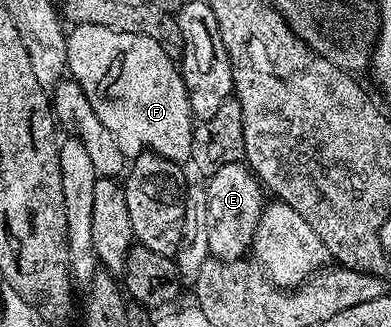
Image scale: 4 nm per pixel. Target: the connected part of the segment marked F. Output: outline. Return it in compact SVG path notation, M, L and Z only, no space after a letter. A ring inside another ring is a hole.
M78 24L75 25L74 31L71 33L68 42L68 72L71 79L78 82L78 86L82 86L82 90L86 94L86 98L90 102L90 106L94 110L94 114L98 114L98 118L102 118L102 126L106 126L106 130L110 130L110 134L114 134L114 142L118 142L118 150L122 150L125 158L135 158L142 152L156 152L159 156L166 157L167 160L184 162L192 155L192 129L194 127L194 117L190 110L190 102L186 94L186 86L184 79L180 76L180 70L177 61L166 54L166 50L158 42L154 42L154 38L146 38L138 34L126 34L118 30L110 30L106 26L98 26L97 24Z

